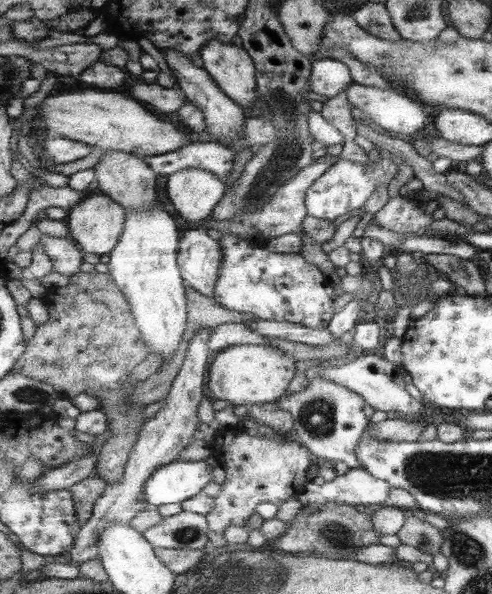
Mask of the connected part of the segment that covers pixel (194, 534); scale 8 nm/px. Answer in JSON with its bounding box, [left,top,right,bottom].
[142,510,209,549]

